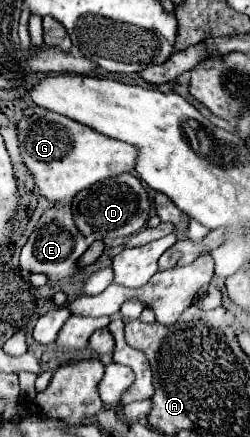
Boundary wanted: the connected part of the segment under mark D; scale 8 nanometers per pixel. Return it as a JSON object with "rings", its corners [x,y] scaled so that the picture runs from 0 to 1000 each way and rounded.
{"rings":[[[472,400],[424,414],[400,414],[360,432],[320,437],[288,460],[288,492],[296,492],[304,519],[352,547],[352,556],[520,542],[584,515],[600,497],[600,451],[552,405]]]}

